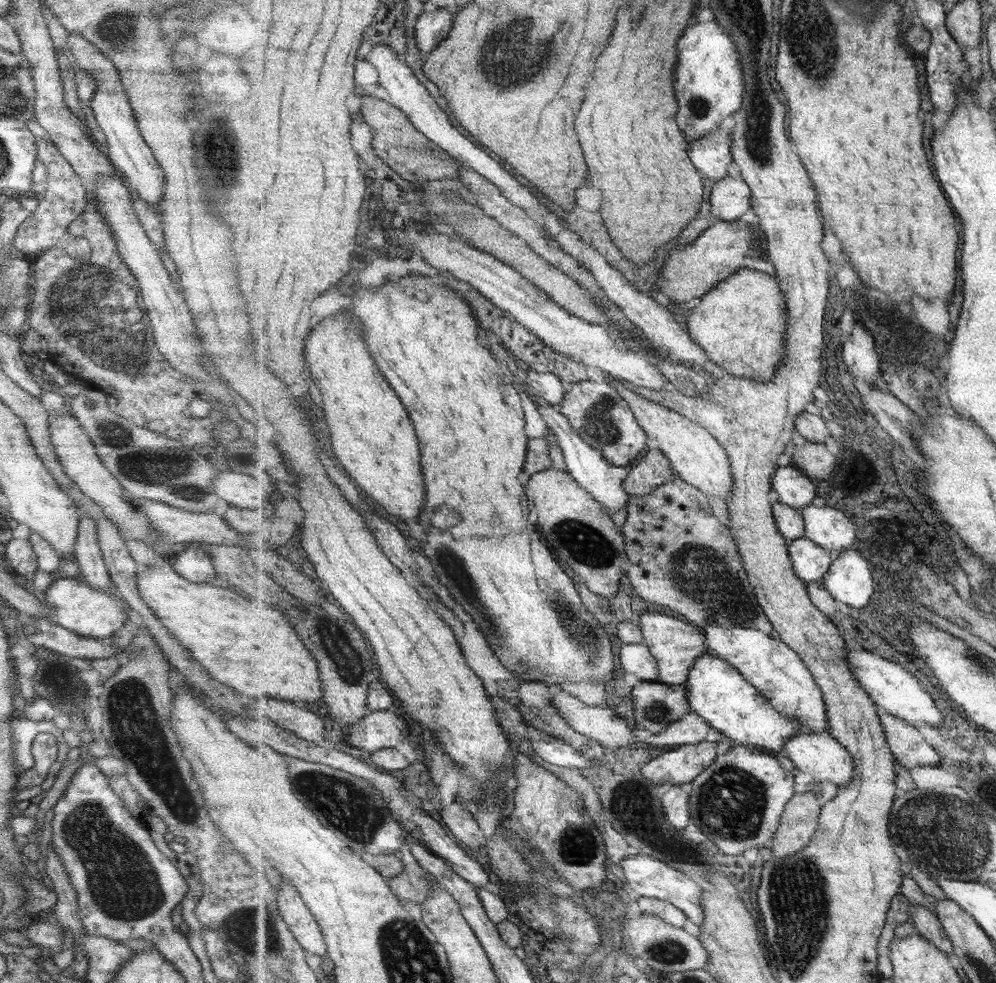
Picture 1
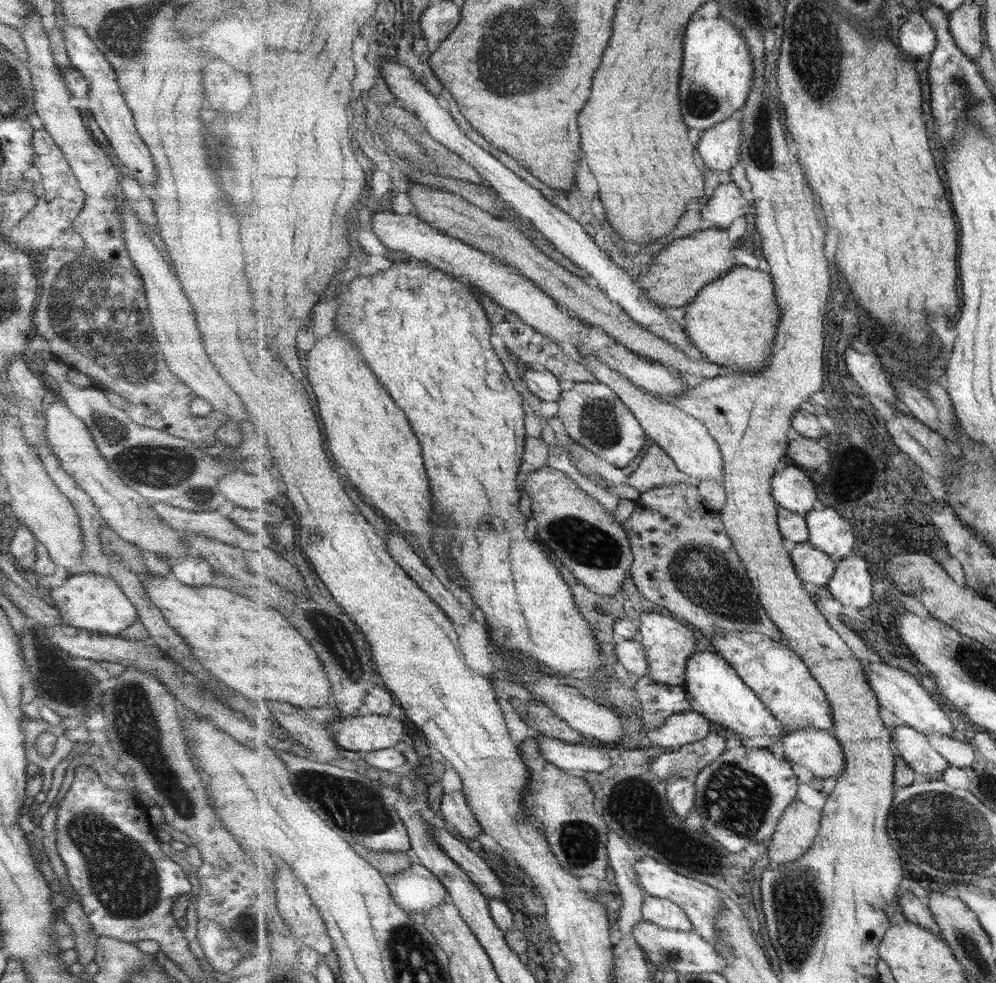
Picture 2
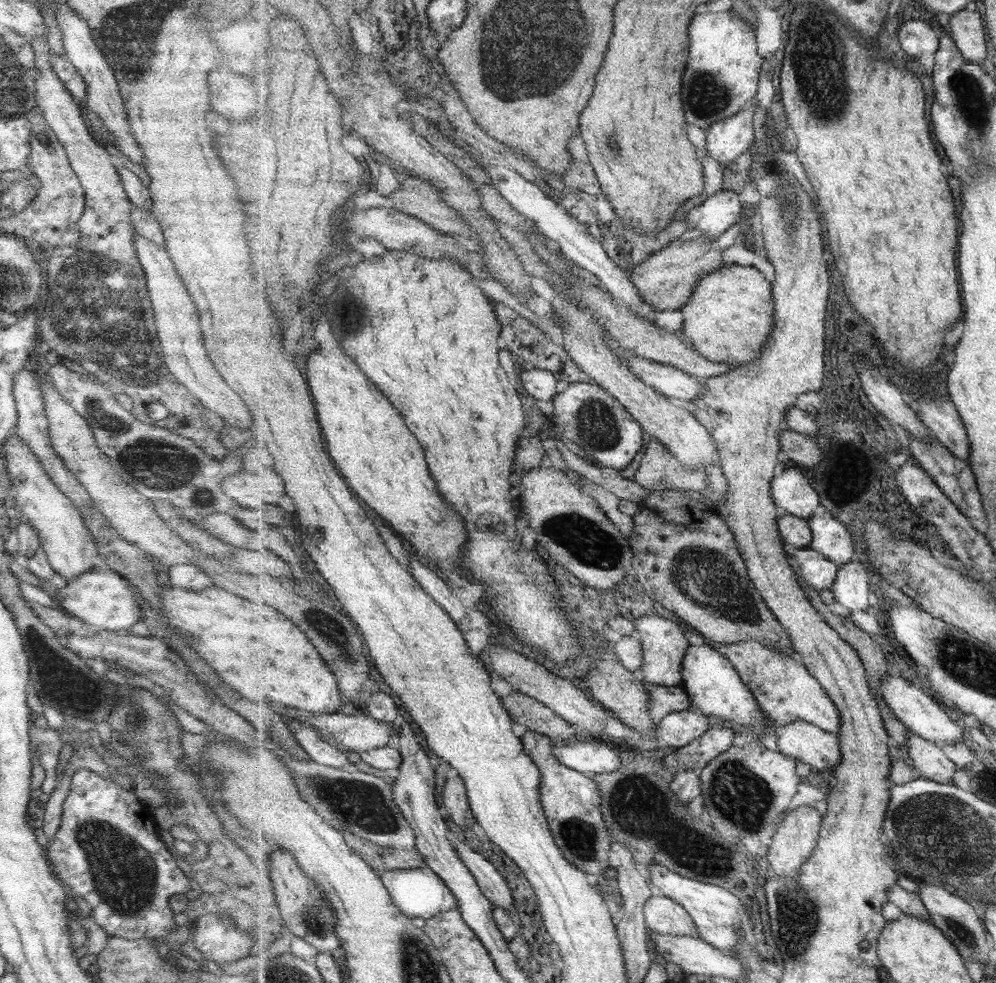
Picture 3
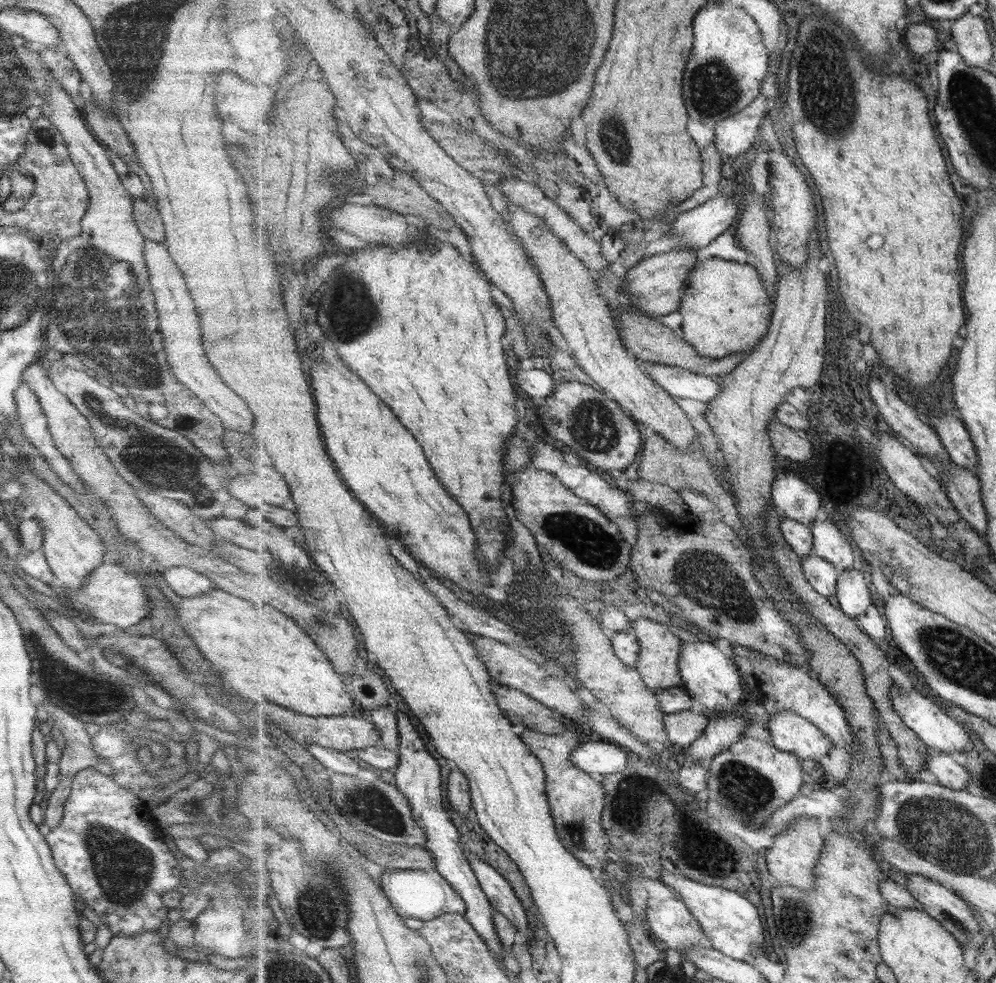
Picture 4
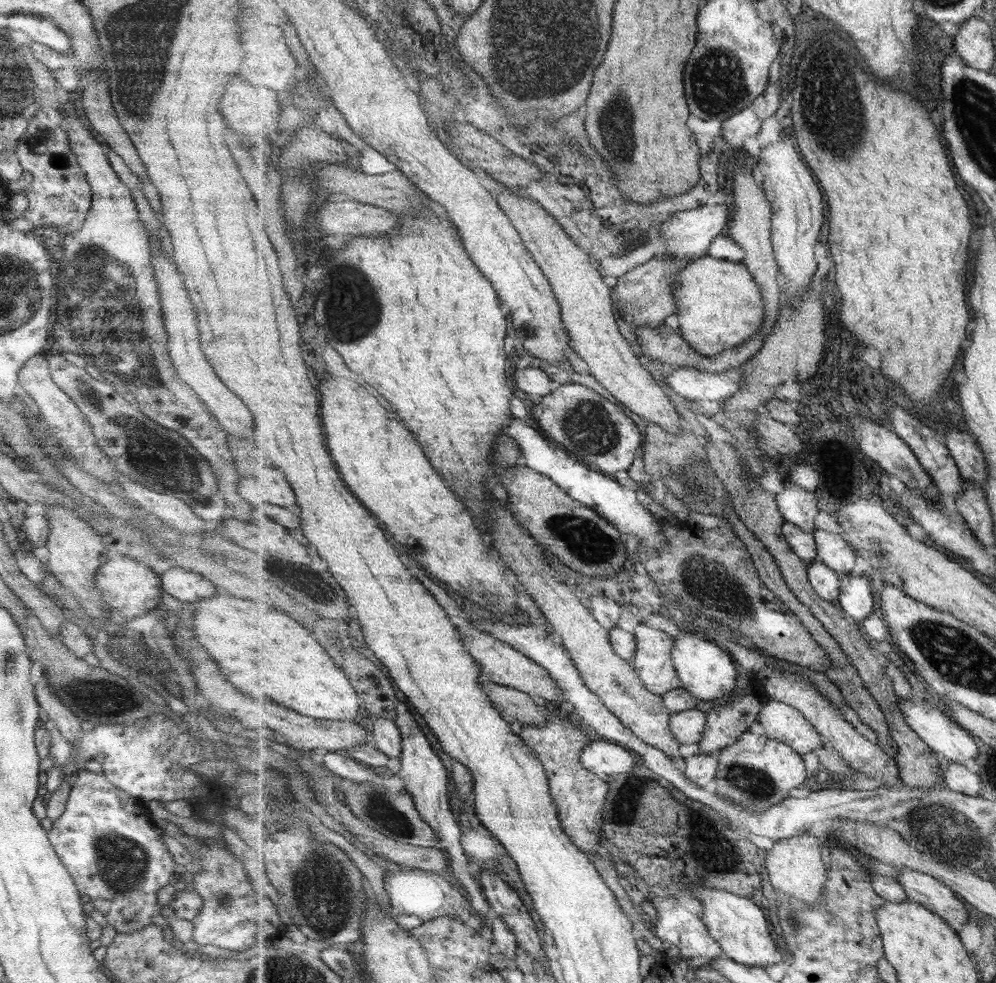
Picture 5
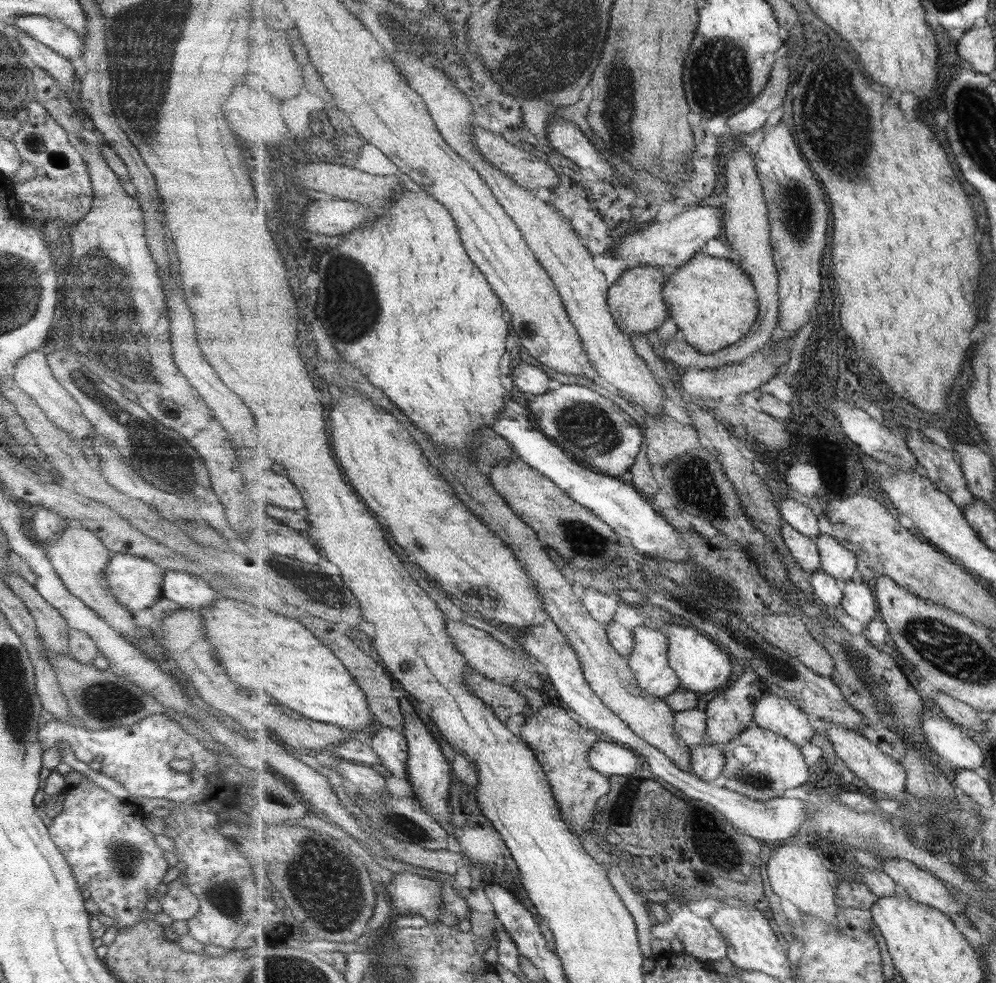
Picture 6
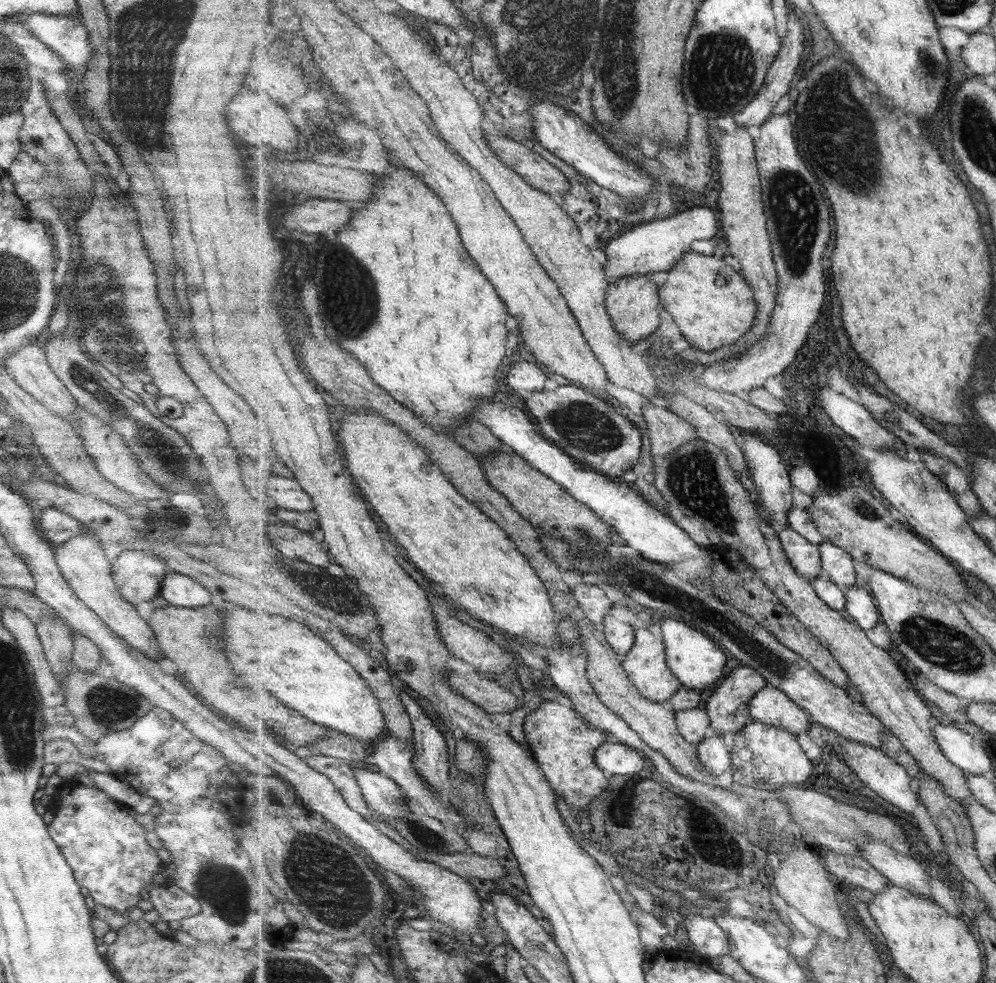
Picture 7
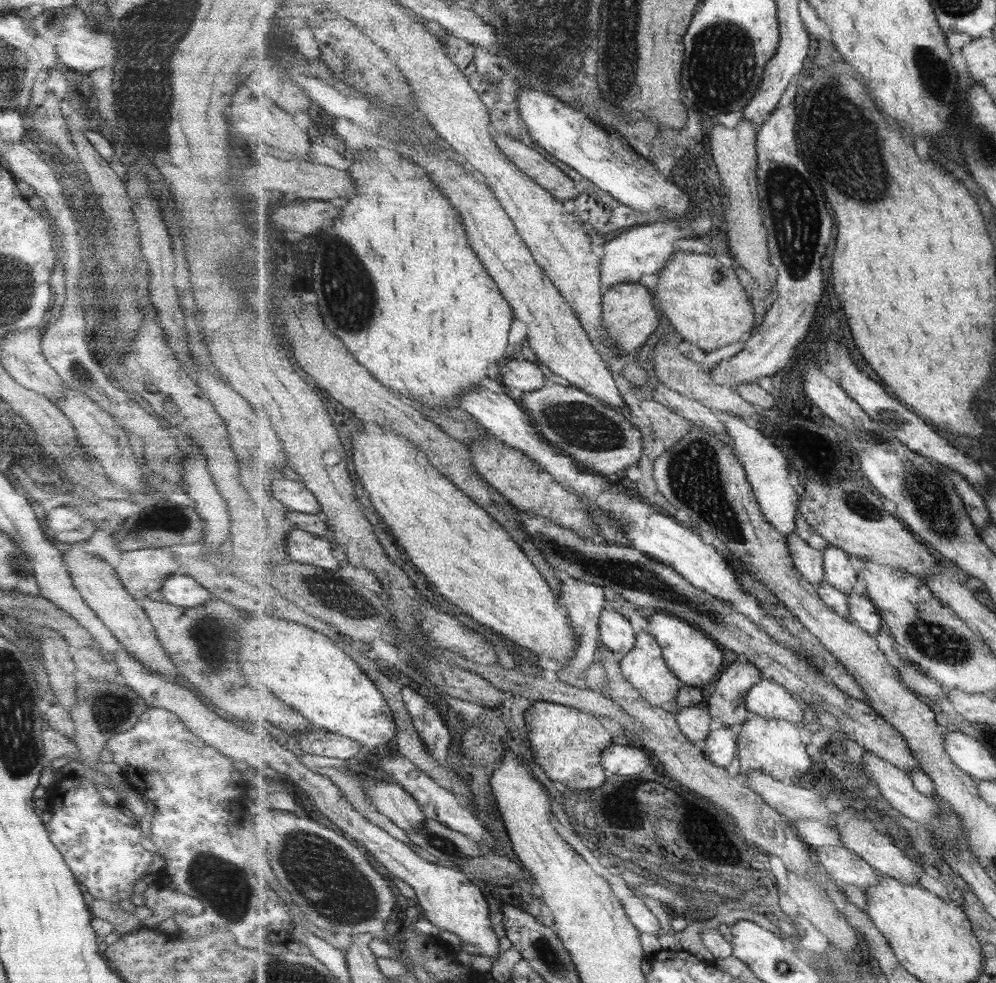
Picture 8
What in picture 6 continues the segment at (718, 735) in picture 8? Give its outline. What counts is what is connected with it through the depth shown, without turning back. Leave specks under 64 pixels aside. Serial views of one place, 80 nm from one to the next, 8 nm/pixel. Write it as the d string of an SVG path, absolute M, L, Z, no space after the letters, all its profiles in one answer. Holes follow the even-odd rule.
M714 742L699 745L691 750L692 772L701 780L716 783L722 780L722 772L726 766L723 744Z

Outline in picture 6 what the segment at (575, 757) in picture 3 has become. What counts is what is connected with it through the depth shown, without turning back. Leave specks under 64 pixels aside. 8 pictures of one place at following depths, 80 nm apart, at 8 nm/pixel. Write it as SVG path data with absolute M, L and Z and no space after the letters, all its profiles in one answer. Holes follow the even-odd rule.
M597 741L588 752L589 764L601 774L619 774L627 776L637 770L637 766L643 766L642 757L633 749L609 742Z

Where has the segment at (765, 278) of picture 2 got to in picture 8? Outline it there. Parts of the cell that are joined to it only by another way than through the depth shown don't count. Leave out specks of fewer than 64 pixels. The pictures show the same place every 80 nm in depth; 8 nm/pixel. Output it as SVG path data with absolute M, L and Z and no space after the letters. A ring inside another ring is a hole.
M680 251L674 253L667 266L659 272L655 300L659 300L661 309L675 329L675 333L687 343L694 345L707 353L719 348L735 344L752 334L756 326L756 312L751 306L751 300L739 282L733 268L723 266L713 254L697 254L696 252Z

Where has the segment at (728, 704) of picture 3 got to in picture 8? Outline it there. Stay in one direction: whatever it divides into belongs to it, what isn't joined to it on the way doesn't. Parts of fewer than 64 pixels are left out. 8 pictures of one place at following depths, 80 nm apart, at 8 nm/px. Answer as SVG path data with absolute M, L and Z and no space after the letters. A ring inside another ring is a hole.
M645 612L649 622L649 631L660 642L665 660L669 668L686 685L702 687L717 678L717 674L723 670L723 649L717 646L716 639L712 639L704 631L699 630L692 623L667 612Z

